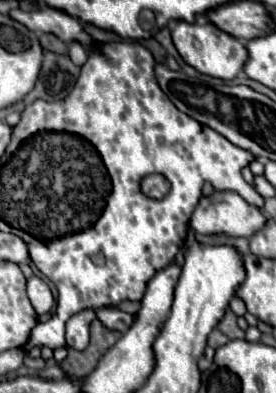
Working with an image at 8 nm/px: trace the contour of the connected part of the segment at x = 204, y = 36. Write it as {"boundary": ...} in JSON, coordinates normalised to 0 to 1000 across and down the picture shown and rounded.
{"boundary":[[[641,56],[641,66],[620,76],[620,97],[627,112],[641,122],[641,132],[656,137],[656,148],[714,173],[728,188],[772,193],[772,198],[801,198],[801,204],[837,204],[859,193],[859,183],[880,173],[888,153],[895,153],[895,122],[873,102],[830,92],[822,81],[801,81],[786,66],[772,66],[764,56]]]}

